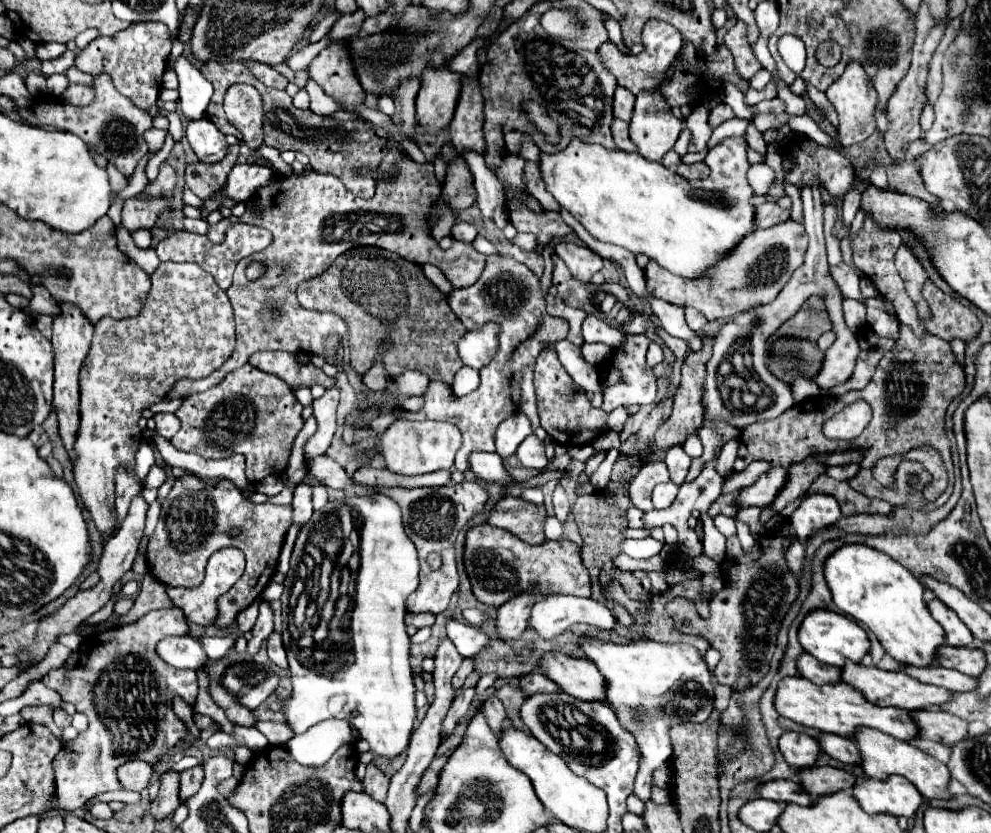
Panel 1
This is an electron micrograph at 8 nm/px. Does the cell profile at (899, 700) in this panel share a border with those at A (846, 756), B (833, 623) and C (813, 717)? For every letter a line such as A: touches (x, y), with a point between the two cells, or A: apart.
A: apart
B: touches (850, 661)
C: touches (873, 702)

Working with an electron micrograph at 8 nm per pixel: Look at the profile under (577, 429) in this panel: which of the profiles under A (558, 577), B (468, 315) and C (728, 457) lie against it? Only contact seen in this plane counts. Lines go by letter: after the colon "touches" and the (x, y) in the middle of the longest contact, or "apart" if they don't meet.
A: apart
B: touches (541, 351)
C: apart

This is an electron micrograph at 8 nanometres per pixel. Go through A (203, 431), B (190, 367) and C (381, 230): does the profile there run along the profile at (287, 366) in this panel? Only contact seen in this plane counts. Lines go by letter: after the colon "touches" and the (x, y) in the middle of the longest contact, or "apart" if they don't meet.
A: touches (271, 374)
B: apart
C: touches (271, 350)

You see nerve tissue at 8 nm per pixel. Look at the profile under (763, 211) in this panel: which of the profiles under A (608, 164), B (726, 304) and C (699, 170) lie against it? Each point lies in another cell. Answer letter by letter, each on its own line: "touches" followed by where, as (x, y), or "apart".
A: touches (753, 216)
B: touches (773, 225)
C: apart

